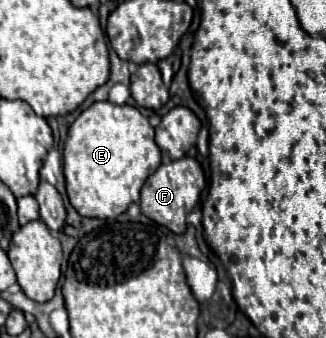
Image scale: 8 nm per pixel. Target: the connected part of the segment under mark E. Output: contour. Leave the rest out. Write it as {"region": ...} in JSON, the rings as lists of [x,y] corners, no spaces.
{"region":[[[94,102],[90,108],[80,112],[80,116],[68,128],[62,156],[68,200],[80,216],[88,218],[116,218],[126,212],[132,202],[140,200],[140,188],[146,178],[160,166],[160,150],[154,142],[154,128],[150,126],[148,118],[134,106],[114,106],[110,102]]]}

